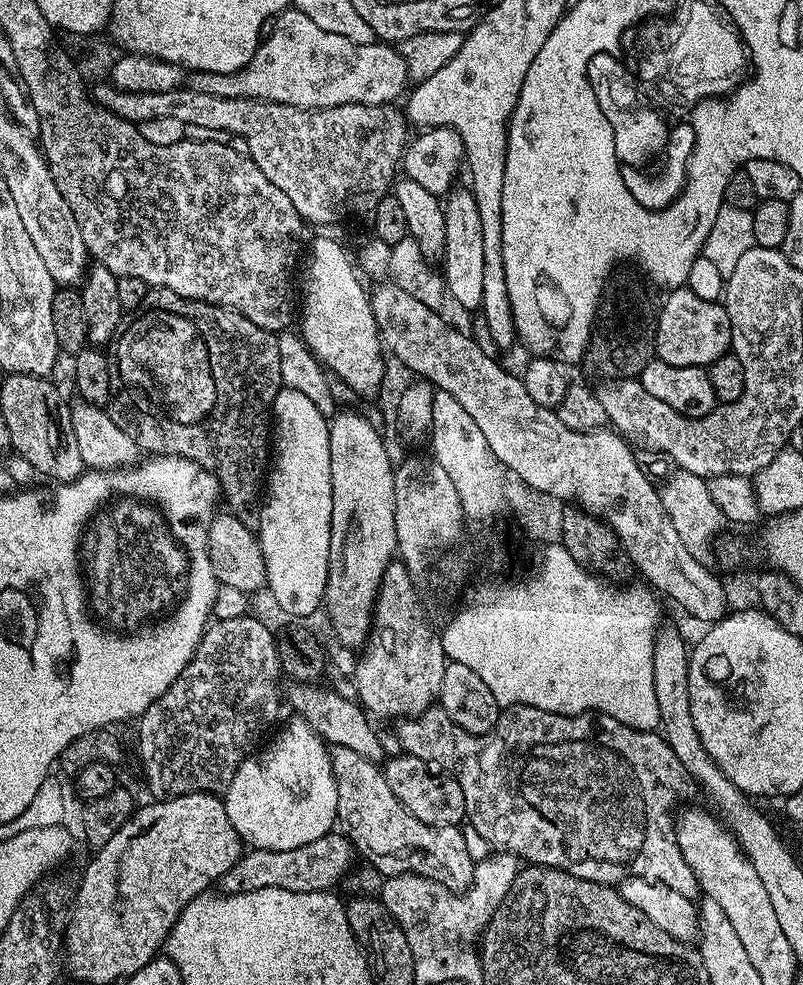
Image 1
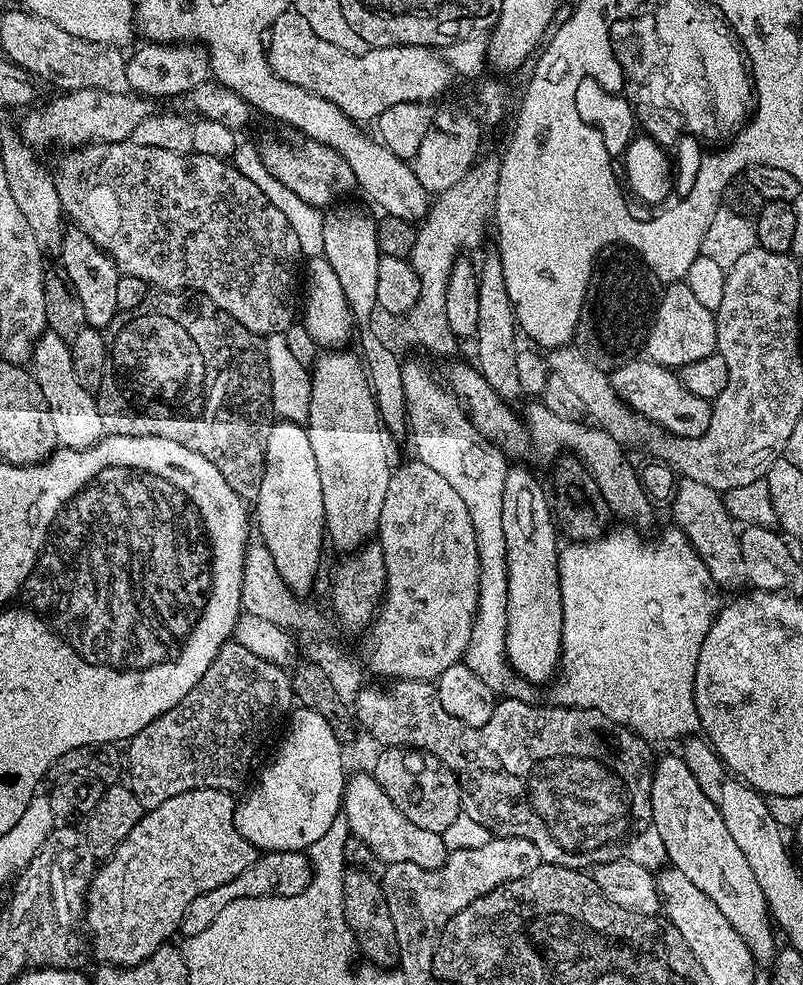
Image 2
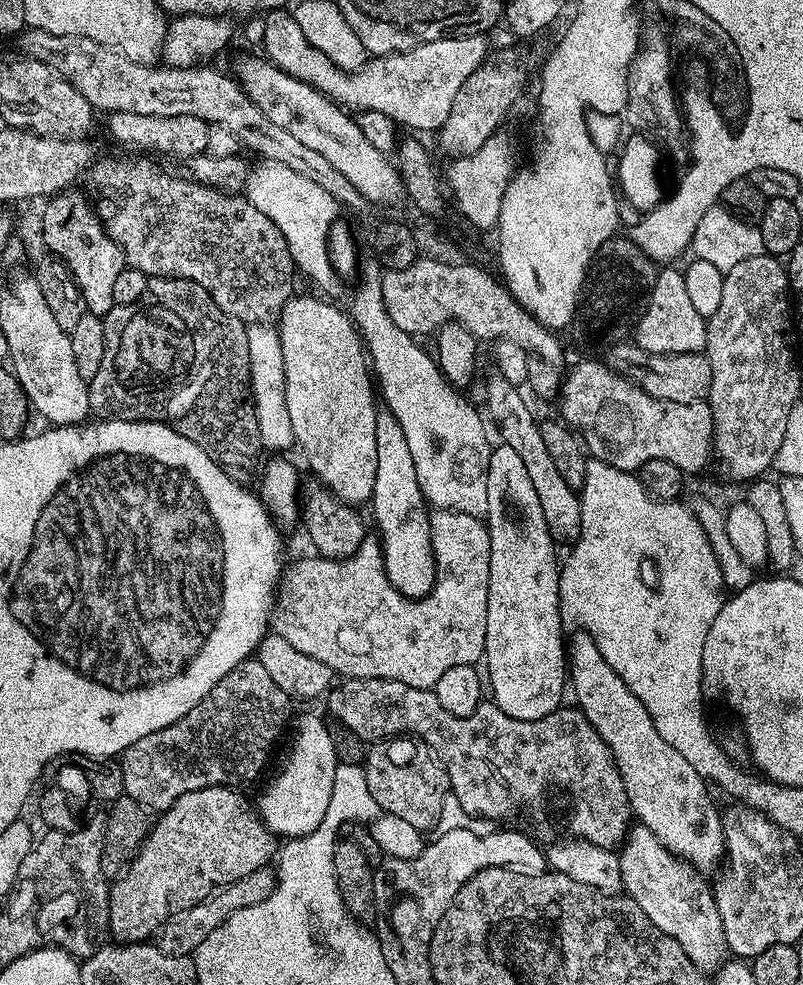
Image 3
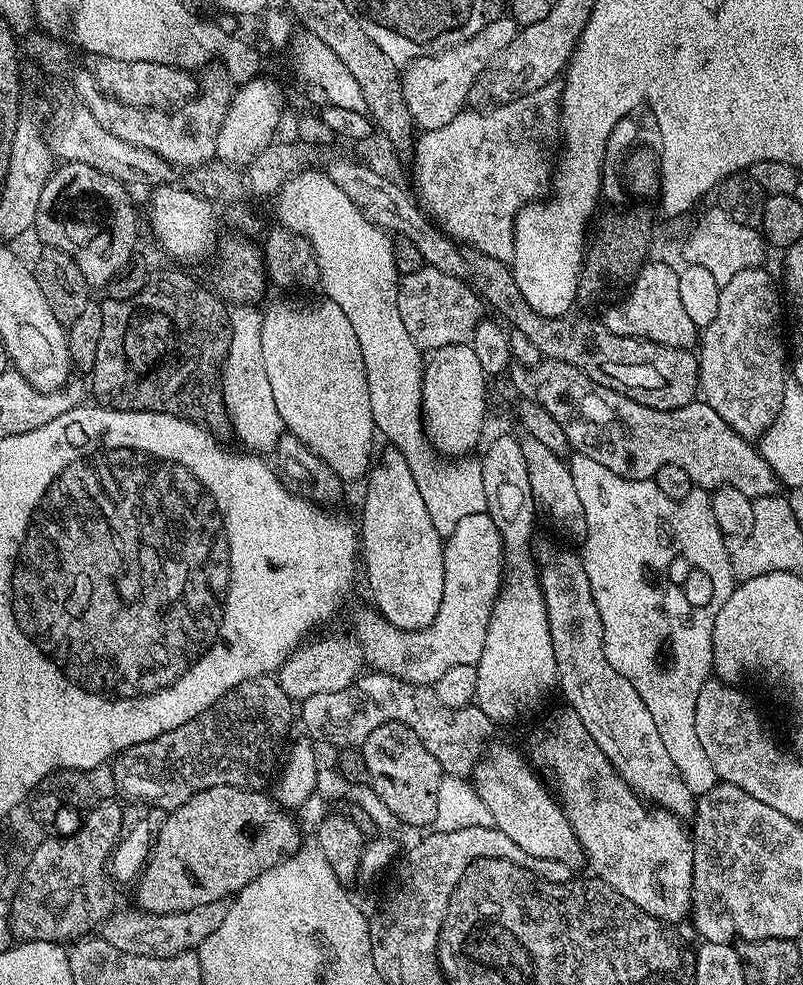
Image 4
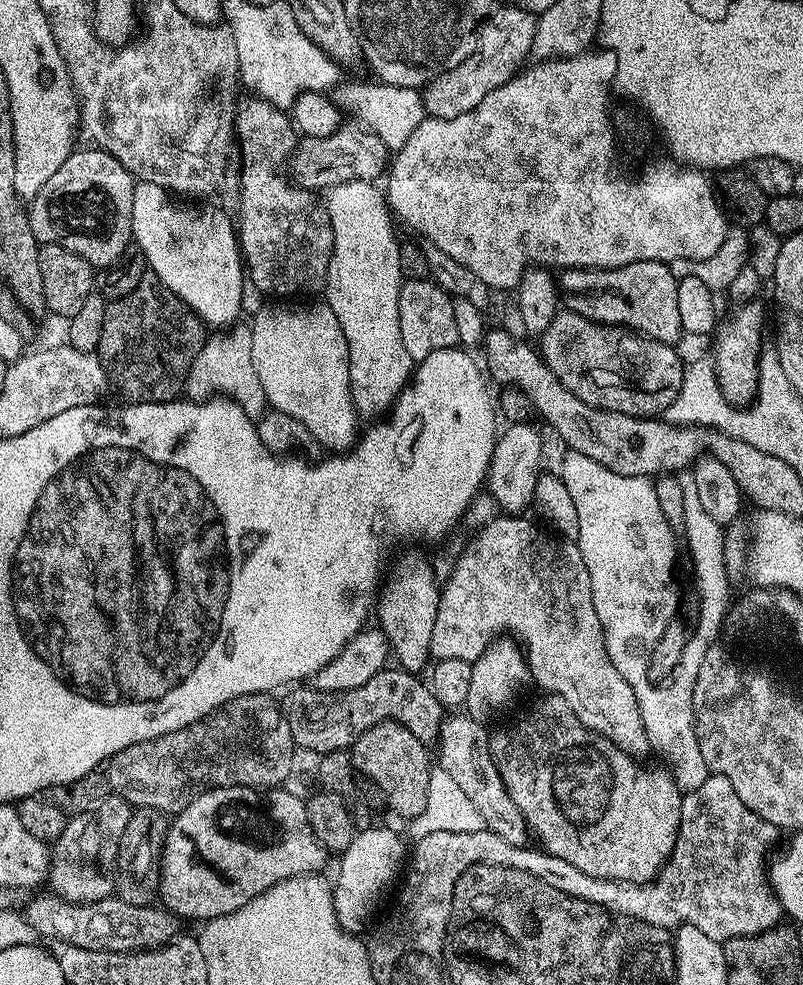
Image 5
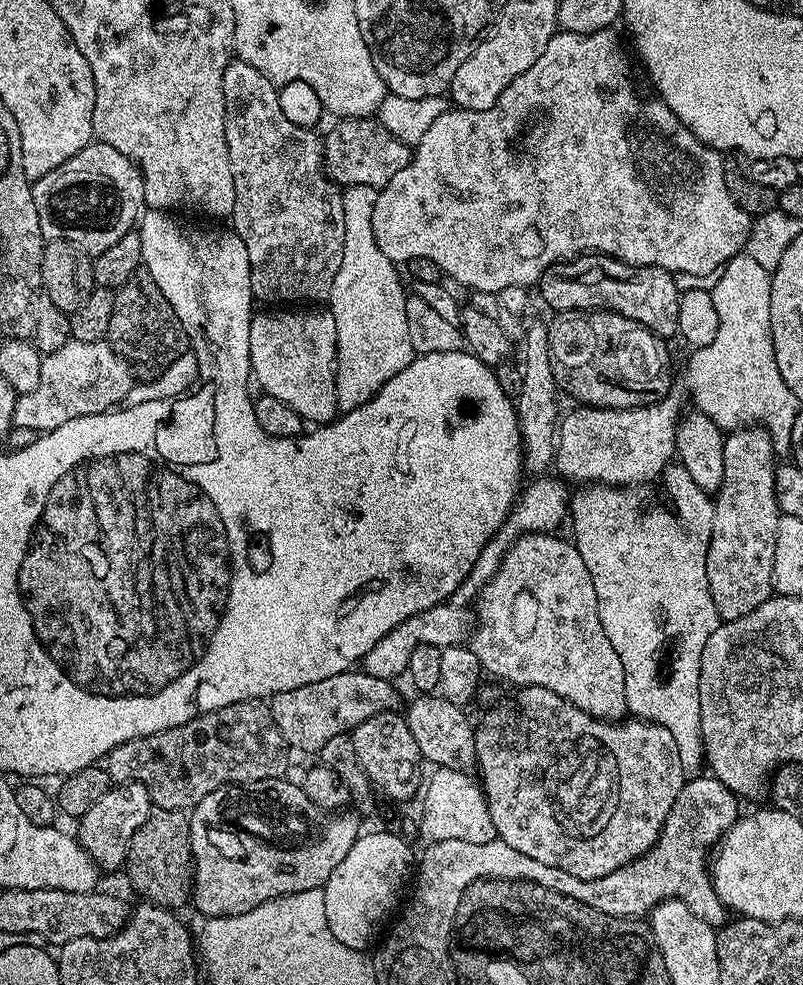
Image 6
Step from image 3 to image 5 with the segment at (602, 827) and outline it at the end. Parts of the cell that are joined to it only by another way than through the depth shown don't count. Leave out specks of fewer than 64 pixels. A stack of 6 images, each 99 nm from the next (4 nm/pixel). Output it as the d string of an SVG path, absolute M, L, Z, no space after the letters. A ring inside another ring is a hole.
M396 666L385 667L383 672L374 674L374 678L370 678L370 682L366 682L366 686L354 686L354 690L320 692L314 686L296 686L292 690L293 692L285 700L282 700L284 720L290 728L293 745L297 749L305 748L308 752L316 752L315 754L351 749L352 743L358 738L362 738L362 734L366 734L366 730L370 726L383 720L398 722L402 726L406 726L406 730L410 730L410 734L414 734L414 738L432 742L439 737L440 726L446 716L446 710L434 698L431 688L424 680L420 680L413 673L405 672Z

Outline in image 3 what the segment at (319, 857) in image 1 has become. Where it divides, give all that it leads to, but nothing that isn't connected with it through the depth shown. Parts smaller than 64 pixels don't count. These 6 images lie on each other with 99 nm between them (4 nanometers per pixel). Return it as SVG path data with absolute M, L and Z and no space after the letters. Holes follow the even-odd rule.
M271 867L254 870L254 874L238 878L238 882L230 882L225 888L217 888L215 892L202 898L202 902L194 902L173 911L166 923L160 927L154 943L166 954L192 956L198 950L198 946L202 946L202 942L206 942L206 938L210 938L210 934L214 934L214 930L218 930L222 922L226 922L226 918L230 918L230 914L246 910L246 906L258 906L258 902L270 898L273 887L274 872Z

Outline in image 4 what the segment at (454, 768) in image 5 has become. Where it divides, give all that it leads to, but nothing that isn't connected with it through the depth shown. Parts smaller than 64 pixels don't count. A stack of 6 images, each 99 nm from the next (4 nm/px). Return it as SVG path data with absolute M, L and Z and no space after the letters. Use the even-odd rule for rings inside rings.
M493 743L487 749L483 758L477 760L474 769L475 790L480 795L482 802L486 804L487 809L490 810L490 814L493 815L495 828L502 830L502 834L506 834L506 838L511 838L528 856L542 858L544 861L551 863L553 860L556 864L581 863L582 849L576 841L576 835L572 833L572 824L569 823L568 817L564 815L557 799L553 795L551 797L547 790L540 785L539 778L535 776L537 773L531 767L528 769L524 765L523 758L514 749L507 748L504 744L495 744Z

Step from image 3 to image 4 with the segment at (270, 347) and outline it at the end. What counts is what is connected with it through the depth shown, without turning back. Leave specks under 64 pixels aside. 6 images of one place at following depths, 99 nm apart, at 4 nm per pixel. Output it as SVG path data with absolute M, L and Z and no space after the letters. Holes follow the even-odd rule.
M224 300L218 307L225 325L225 347L217 353L211 379L204 389L198 391L195 406L177 411L174 416L192 420L219 435L232 436L237 432L245 449L256 454L273 453L286 429L262 362L263 313L253 305L233 305L230 308Z

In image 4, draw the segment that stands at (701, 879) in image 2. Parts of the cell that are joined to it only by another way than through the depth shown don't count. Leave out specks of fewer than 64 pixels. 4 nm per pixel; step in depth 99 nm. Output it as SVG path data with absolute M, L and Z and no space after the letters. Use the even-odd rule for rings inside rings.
M544 544L535 553L534 559L538 565L540 589L546 602L546 614L550 622L550 638L554 642L554 658L558 673L559 691L564 691L567 707L573 708L582 718L586 730L590 730L590 738L598 742L602 754L610 758L614 770L636 792L641 800L649 805L664 808L670 814L688 818L695 813L697 797L693 796L690 786L682 778L678 766L670 759L662 737L658 735L658 726L654 726L654 718L650 718L650 710L646 710L646 702L642 702L638 690L630 686L630 682L606 658L604 649L604 631L602 618L598 614L598 606L594 602L594 594L590 590L590 578L584 569L583 559L579 555L571 556L563 547L551 548Z

